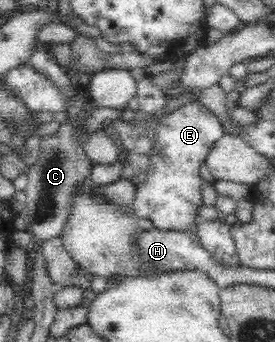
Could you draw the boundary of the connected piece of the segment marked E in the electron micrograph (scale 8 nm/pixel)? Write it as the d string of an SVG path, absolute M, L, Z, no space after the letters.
M199 100L185 103L179 109L171 109L163 114L157 125L157 139L154 140L154 145L157 146L159 153L155 154L155 149L151 151L151 155L148 156L151 167L146 170L147 183L136 190L133 208L135 208L137 216L150 219L154 227L159 230L185 232L185 228L195 222L198 217L196 207L203 204L200 190L203 178L199 176L201 163L205 161L214 143L225 134L220 119Z

